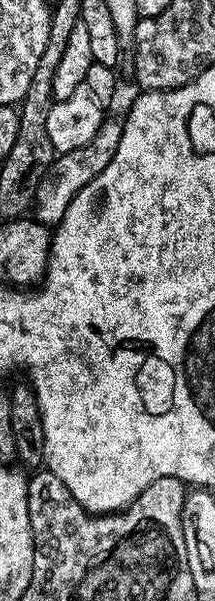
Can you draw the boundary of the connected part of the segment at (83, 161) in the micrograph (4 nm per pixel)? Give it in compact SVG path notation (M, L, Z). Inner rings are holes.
M107 117L99 126L99 132L93 137L93 141L89 141L89 145L81 145L81 149L56 154L53 165L49 165L45 177L41 177L41 185L35 194L34 218L48 225L61 222L65 217L65 209L69 209L69 201L73 201L73 197L77 197L77 193L81 193L81 189L85 189L85 185L89 185L89 181L93 181L93 177L97 177L97 173L101 173L101 169L109 165L109 161L113 161L117 145L121 145L122 132L123 119Z

